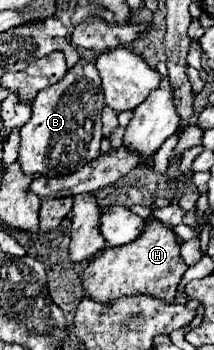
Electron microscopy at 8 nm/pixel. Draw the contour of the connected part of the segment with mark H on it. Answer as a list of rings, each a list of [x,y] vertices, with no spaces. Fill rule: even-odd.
[[[150,217],[146,221],[146,231],[142,233],[142,239],[138,239],[136,243],[128,243],[126,247],[110,247],[100,251],[82,271],[80,279],[84,295],[90,295],[90,299],[100,301],[102,305],[110,305],[116,299],[130,295],[150,295],[164,303],[174,303],[178,283],[186,269],[188,265],[180,257],[180,245],[174,231]]]

